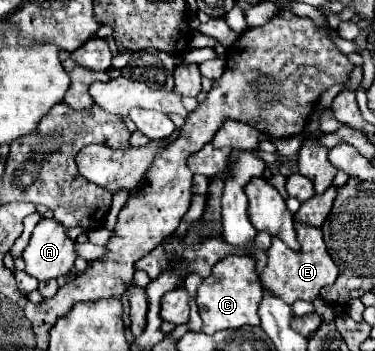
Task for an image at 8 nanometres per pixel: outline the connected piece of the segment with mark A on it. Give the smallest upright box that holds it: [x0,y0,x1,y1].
[23,219,75,281]

